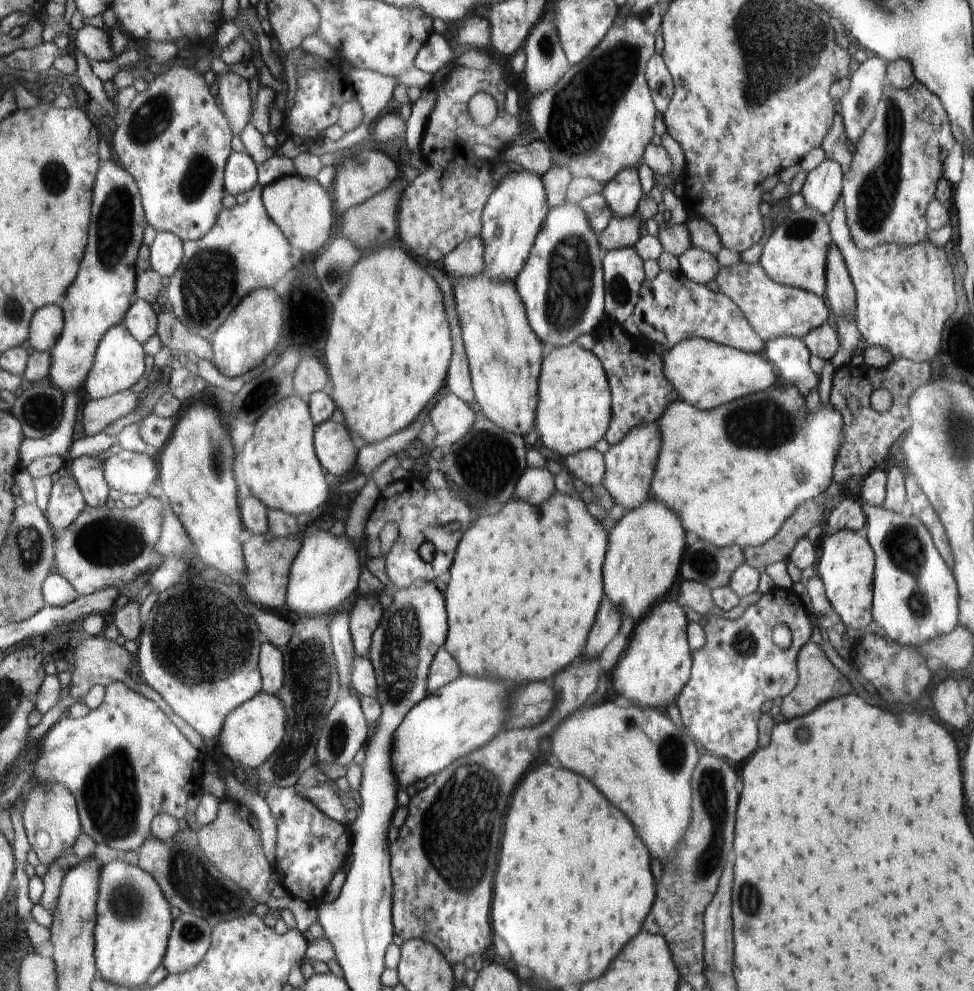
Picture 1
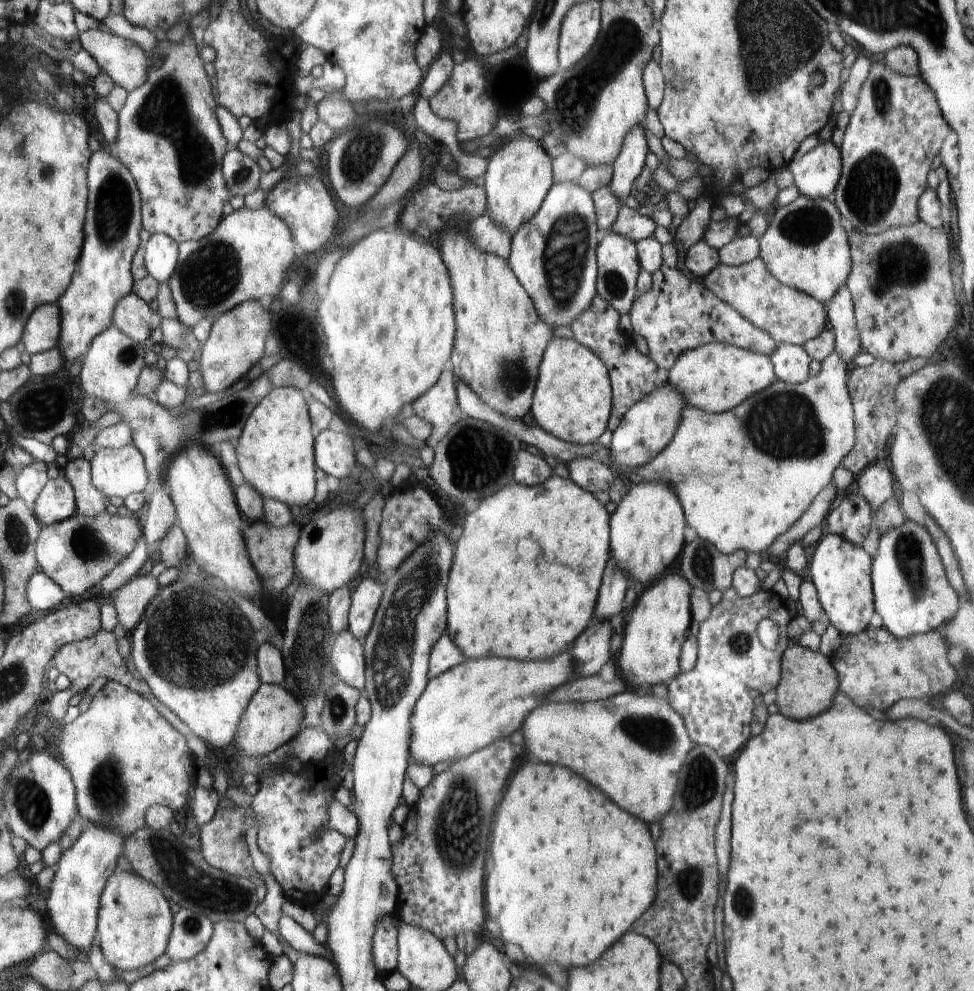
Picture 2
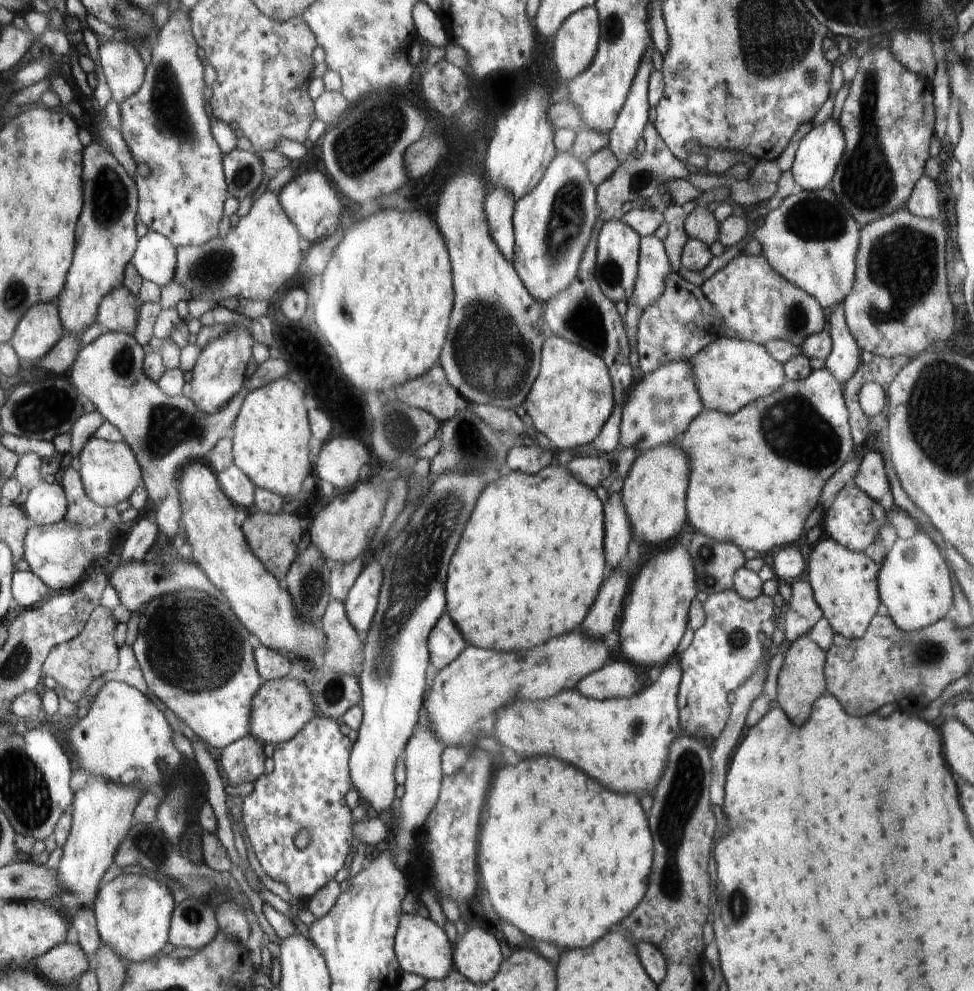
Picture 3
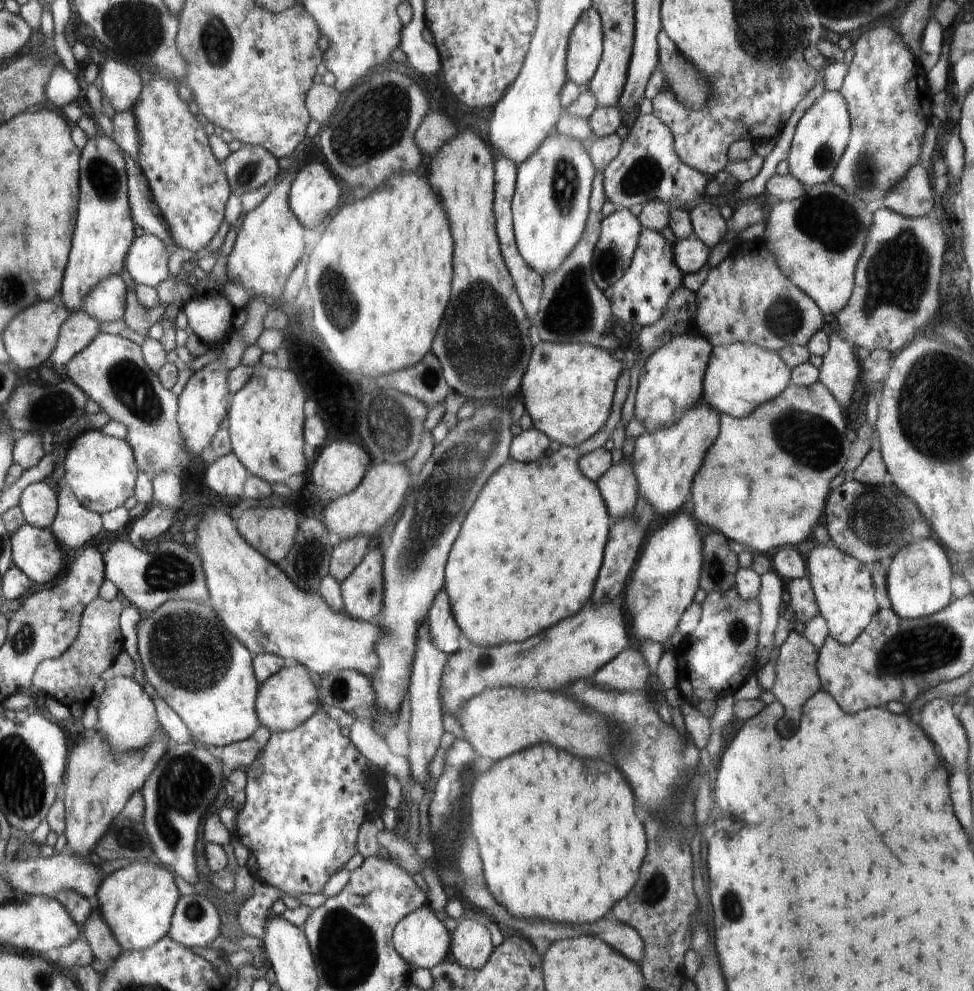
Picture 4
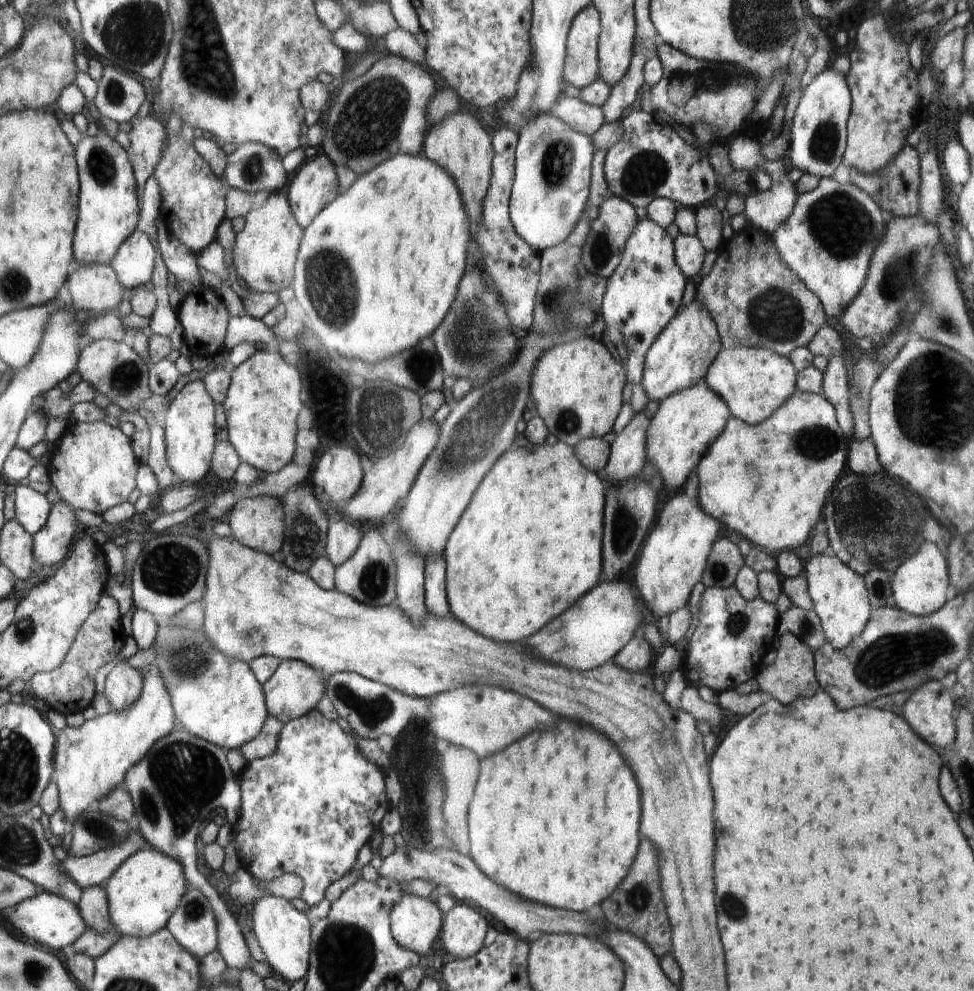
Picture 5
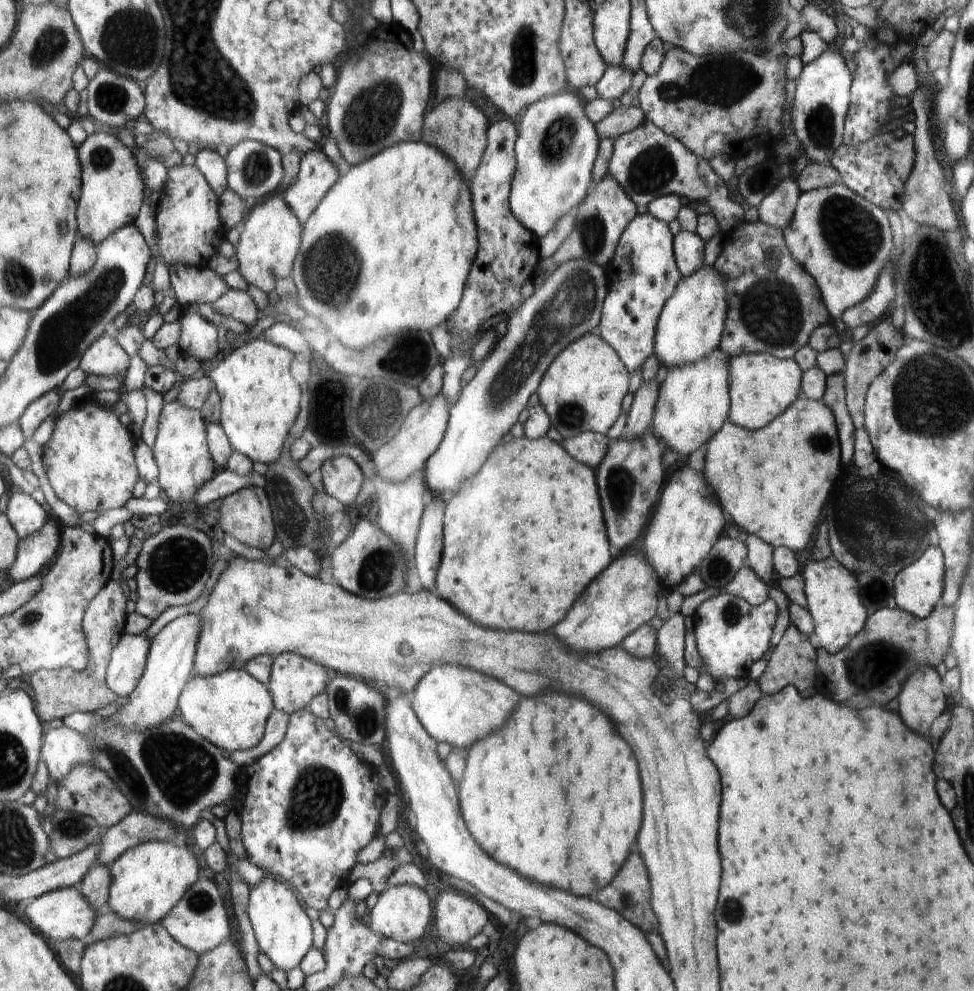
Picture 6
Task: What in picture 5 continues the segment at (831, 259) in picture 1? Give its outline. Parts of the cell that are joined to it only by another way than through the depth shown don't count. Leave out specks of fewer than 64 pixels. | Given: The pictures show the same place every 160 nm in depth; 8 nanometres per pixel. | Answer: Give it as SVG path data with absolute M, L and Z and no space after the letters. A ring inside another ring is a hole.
M842 355L833 356L824 370L824 391L822 394L834 406L838 426L848 439L853 436L853 412L849 403L849 386L846 365Z

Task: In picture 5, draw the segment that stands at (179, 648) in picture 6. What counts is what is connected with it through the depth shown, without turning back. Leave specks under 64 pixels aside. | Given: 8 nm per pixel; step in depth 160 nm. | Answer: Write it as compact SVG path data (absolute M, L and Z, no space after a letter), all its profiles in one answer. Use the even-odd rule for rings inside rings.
M154 663L146 676L140 698L125 711L111 711L85 720L78 728L66 727L58 733L54 762L54 781L59 792L59 806L71 824L86 811L97 809L116 787L123 786L130 768L145 759L154 744L174 731L176 712L164 676Z

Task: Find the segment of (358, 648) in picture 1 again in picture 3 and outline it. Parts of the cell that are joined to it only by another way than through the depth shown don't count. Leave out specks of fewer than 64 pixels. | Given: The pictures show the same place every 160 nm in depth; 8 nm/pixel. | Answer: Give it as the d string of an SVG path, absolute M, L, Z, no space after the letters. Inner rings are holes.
M374 560L362 568L343 603L348 621L358 634L358 638L362 638L362 644L366 644L369 629L376 618L377 605L380 603L380 584L382 568Z

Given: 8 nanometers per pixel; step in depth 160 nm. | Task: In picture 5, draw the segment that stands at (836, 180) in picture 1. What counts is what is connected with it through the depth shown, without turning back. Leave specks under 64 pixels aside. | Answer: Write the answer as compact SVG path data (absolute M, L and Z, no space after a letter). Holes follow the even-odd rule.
M833 68L814 77L801 92L790 127L791 141L786 152L788 166L818 177L831 177L838 164L844 160L848 146L848 122L852 109L852 96L845 77Z

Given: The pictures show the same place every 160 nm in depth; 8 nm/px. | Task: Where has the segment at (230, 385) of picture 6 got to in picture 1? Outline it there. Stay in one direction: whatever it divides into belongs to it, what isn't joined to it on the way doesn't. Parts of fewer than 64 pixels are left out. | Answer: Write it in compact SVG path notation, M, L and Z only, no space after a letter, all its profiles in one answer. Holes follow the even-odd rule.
M286 397L279 403L275 402L254 424L254 434L246 442L242 450L242 466L244 476L250 486L252 496L258 496L269 509L281 510L282 512L298 515L312 512L314 508L322 506L328 500L328 484L324 478L324 470L314 454L314 426L312 426L312 410L300 400L300 398Z

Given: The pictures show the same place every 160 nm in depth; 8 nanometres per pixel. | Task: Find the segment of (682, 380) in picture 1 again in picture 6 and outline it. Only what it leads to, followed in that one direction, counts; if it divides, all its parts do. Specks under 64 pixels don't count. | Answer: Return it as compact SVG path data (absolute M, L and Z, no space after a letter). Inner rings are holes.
M744 353L729 358L729 392L734 392L730 420L742 428L764 428L796 400L804 370L794 358L779 359L768 353Z

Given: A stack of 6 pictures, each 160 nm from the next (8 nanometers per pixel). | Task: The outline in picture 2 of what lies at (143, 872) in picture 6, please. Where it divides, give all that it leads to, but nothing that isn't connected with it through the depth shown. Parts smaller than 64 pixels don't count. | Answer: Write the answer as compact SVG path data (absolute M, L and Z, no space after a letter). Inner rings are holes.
M116 870L101 896L100 915L97 919L97 943L104 960L110 966L122 970L138 970L148 966L150 962L155 962L160 954L167 952L166 944L169 944L168 936L172 928L172 914L168 901L160 894L158 888L150 886L146 879L136 872Z

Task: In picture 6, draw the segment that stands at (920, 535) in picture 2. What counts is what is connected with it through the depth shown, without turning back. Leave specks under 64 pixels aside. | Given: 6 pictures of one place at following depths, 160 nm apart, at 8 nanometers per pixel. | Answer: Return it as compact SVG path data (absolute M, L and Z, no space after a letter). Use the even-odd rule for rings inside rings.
M930 545L916 563L909 564L892 579L895 604L911 615L926 618L944 594L944 553L938 545Z

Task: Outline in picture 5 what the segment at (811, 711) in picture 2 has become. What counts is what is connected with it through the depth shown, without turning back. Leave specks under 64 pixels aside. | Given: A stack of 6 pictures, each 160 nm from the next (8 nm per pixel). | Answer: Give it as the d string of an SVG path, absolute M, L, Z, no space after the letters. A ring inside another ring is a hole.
M785 632L780 636L780 648L776 650L776 658L761 673L757 681L765 697L778 699L782 704L790 704L798 697L813 697L818 690L818 681L814 674L814 655L812 649L794 634Z

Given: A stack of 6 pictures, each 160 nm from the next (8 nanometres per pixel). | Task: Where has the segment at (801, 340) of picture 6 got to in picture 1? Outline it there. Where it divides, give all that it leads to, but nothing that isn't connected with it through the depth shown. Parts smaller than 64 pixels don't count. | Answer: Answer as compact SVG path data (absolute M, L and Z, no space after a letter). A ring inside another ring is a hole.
M740 261L729 267L721 266L716 282L720 292L741 308L746 320L765 342L779 336L802 339L830 318L831 310L828 310L824 298L804 289L778 284L765 272L760 263L749 265Z

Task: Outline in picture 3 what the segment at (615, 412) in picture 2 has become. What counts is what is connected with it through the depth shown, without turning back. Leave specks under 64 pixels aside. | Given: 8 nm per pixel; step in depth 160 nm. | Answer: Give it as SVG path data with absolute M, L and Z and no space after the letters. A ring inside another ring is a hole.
M598 212L598 228L594 228L594 235L590 236L589 245L585 249L585 255L582 256L581 269L577 279L570 284L569 288L566 288L566 291L560 292L558 296L554 296L554 299L546 302L545 320L550 334L579 344L604 360L608 366L608 372L612 376L612 385L614 392L617 393L618 404L620 404L622 398L626 396L626 390L634 382L634 372L630 366L631 348L625 322L615 303L602 293L595 278L598 235L604 222L602 214Z

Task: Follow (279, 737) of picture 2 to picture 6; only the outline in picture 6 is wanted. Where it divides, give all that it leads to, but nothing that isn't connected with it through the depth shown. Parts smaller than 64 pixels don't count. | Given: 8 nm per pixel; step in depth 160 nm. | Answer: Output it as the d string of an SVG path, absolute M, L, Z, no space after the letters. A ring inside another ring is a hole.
M282 653L273 659L273 666L268 682L268 689L272 693L276 710L291 715L293 712L308 708L311 700L324 692L326 688L326 670L322 665L303 657L298 653Z

